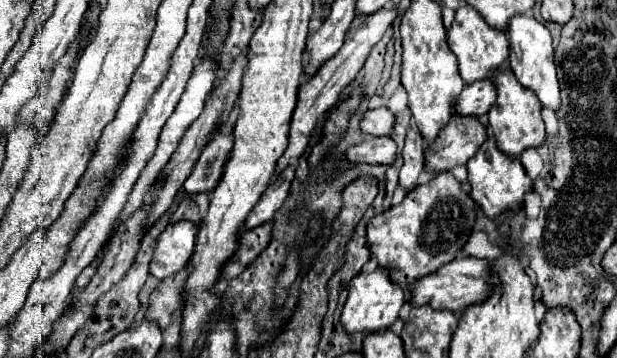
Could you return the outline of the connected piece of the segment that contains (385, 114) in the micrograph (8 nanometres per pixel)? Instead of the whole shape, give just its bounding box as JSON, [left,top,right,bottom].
[361,107,395,135]

